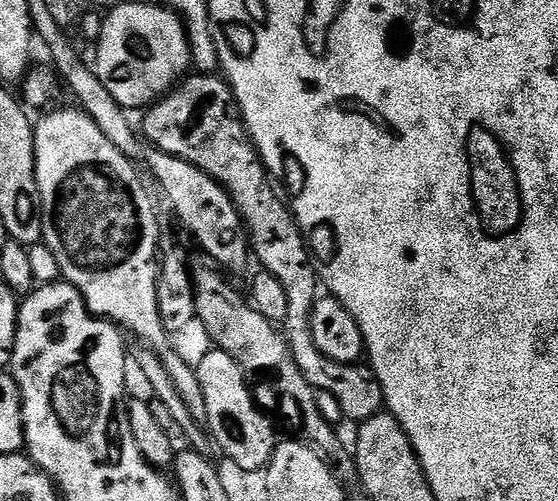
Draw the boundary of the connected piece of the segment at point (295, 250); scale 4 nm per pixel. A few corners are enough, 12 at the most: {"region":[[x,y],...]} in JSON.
{"region":[[221,76],[145,110],[149,144],[225,186],[253,256],[290,300],[284,336],[347,422],[384,409],[366,363],[312,339],[320,278]]}

